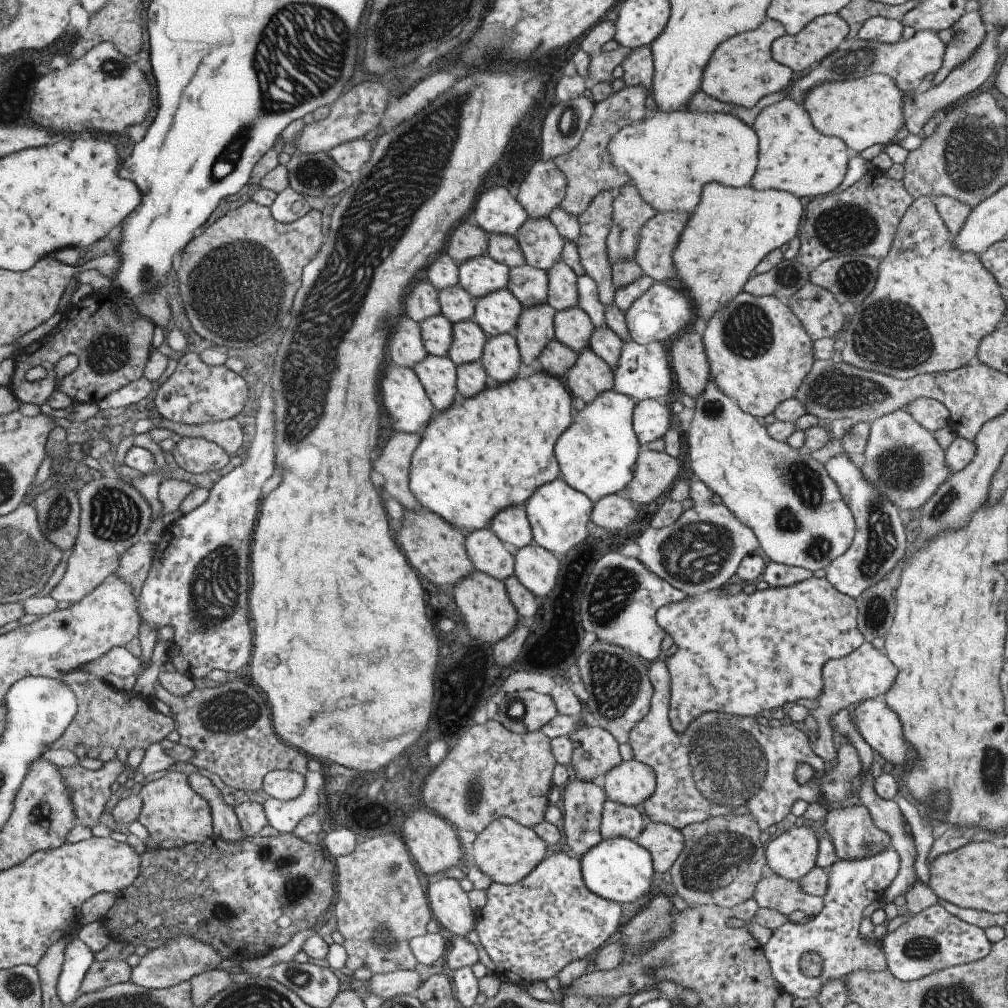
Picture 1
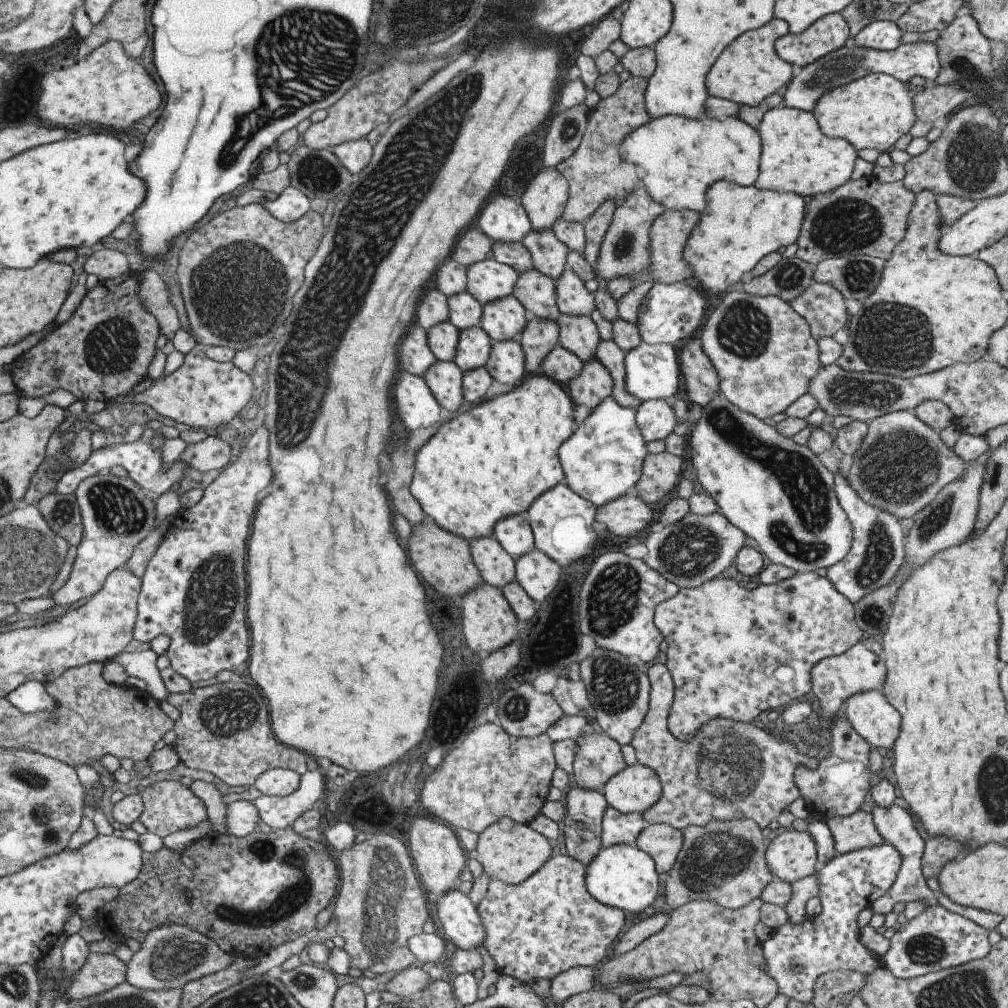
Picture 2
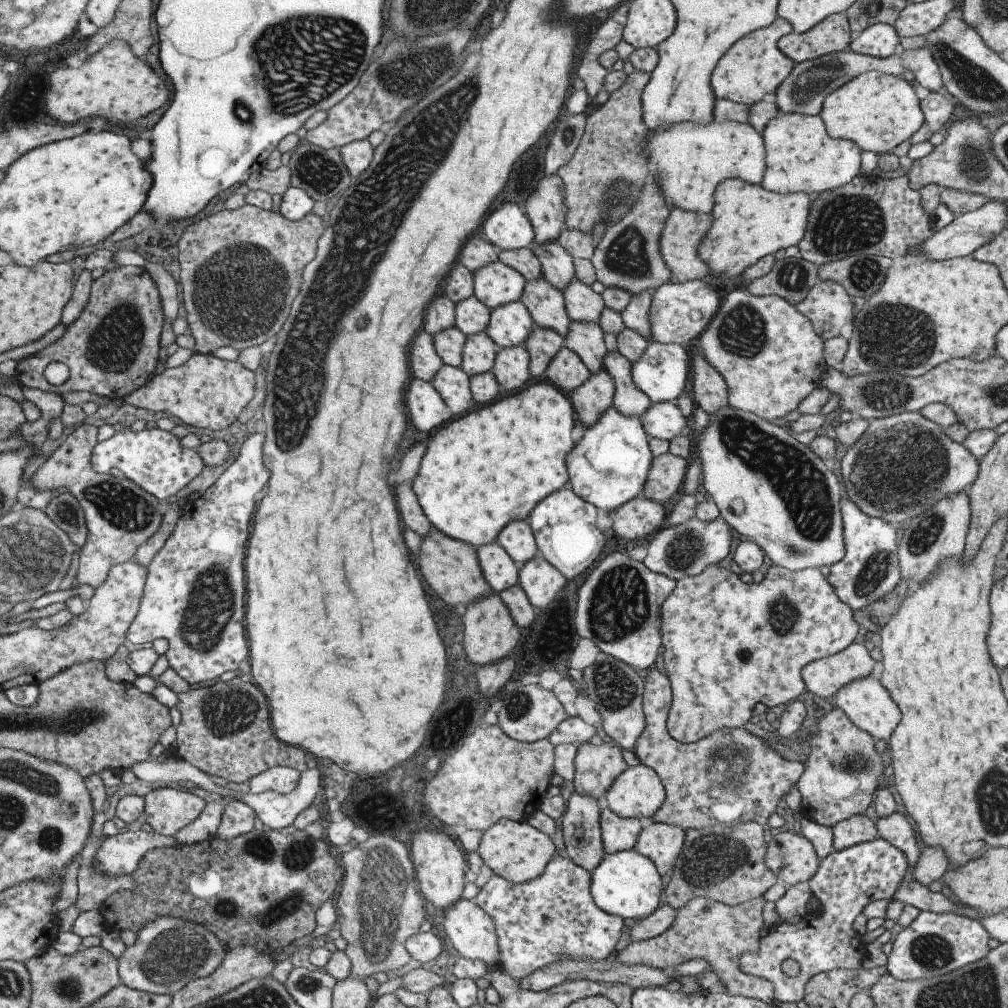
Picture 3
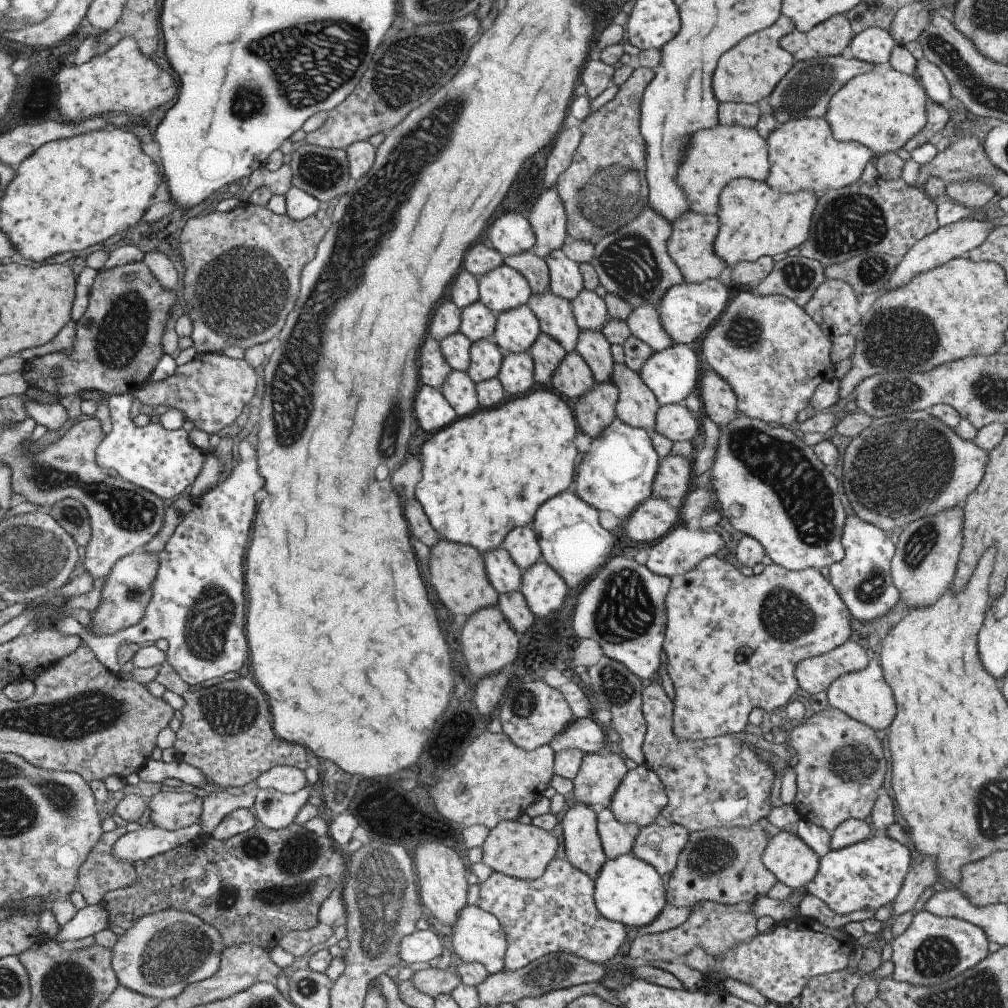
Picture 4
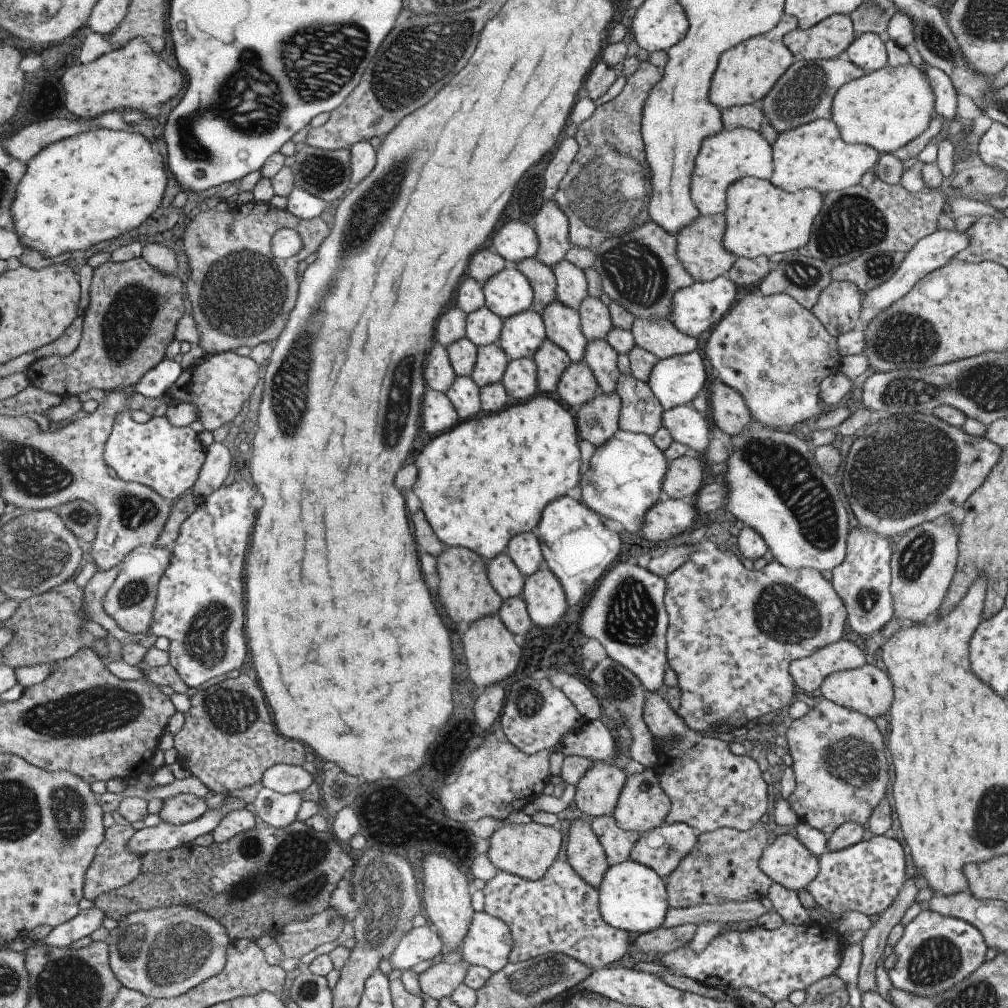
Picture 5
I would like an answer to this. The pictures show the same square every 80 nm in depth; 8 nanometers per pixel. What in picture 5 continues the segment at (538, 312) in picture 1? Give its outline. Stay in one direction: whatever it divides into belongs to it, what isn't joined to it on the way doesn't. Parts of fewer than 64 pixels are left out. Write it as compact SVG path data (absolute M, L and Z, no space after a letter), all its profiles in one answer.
M545 338L534 350L532 359L536 366L539 392L553 392L561 371L570 363L567 353Z

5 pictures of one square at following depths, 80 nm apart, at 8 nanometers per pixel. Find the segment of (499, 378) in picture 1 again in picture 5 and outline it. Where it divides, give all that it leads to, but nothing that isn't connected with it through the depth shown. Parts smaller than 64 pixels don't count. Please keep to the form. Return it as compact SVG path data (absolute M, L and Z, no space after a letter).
M529 357L508 359L501 384L511 403L523 402L537 392L536 366Z

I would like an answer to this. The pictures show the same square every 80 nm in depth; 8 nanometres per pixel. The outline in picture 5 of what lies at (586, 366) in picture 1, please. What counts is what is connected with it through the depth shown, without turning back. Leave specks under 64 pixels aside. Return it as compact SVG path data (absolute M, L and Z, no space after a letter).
M613 391L609 394L597 392L591 400L580 405L575 412L576 431L578 438L590 442L594 448L605 442L618 429L618 414L620 411L619 395Z

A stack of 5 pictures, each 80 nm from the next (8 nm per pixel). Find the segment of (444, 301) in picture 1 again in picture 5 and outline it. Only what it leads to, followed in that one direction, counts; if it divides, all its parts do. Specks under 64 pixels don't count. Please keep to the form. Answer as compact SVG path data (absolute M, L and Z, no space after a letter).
M484 306L468 312L465 317L464 336L476 347L496 343L502 320Z

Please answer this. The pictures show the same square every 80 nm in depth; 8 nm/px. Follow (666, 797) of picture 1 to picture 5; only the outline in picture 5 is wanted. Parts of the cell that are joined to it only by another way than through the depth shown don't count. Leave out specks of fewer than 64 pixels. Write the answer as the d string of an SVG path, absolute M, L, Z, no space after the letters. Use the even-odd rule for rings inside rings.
M662 691L645 693L642 721L650 732L656 757L653 770L670 802L665 823L686 824L694 835L721 827L746 831L759 823L767 810L767 785L751 757L731 753L731 742L702 736L688 729L669 707ZM674 736L678 736L678 740L674 745L669 744L668 740Z

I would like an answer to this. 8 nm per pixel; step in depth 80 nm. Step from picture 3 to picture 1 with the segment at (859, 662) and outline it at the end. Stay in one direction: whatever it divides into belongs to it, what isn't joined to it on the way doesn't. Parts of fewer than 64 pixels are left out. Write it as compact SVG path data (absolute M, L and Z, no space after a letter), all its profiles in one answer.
M870 643L857 646L843 658L832 659L821 666L821 694L817 698L817 707L809 714L817 724L815 733L819 737L830 738L831 718L841 709L851 709L861 700L882 698L883 694L891 688L897 676L897 668L883 656L881 650L875 650Z

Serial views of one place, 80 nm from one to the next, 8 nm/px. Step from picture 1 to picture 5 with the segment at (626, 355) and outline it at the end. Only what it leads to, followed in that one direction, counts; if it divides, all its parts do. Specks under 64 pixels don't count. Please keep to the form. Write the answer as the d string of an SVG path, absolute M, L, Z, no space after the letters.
M696 351L659 359L651 367L646 383L663 411L689 404L705 386L703 360Z

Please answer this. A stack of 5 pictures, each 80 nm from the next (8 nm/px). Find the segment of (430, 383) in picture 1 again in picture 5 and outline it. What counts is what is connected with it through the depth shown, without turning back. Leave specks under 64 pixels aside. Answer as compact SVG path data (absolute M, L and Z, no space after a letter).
M454 376L444 395L449 399L457 413L458 420L464 421L480 414L480 396L478 386L468 376Z

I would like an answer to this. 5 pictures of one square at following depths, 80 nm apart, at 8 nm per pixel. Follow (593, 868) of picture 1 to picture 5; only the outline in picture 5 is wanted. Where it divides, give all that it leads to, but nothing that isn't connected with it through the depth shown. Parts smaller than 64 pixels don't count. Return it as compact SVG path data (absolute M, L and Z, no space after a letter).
M631 859L608 865L596 891L601 918L609 926L635 934L661 927L668 907L666 890L663 880L652 868Z

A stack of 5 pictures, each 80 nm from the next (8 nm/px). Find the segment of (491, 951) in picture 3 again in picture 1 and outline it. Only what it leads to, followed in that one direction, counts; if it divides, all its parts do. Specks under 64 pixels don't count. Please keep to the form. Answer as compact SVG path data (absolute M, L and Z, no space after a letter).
M437 878L431 884L426 886L426 900L440 928L447 930L447 934L459 936L459 938L467 938L466 935L474 929L476 912L471 910L467 894L461 890L458 881L453 878Z

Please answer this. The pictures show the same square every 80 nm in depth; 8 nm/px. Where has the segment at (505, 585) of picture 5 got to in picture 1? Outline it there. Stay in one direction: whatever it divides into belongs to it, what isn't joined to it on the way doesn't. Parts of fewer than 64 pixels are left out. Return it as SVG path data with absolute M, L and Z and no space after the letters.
M488 527L464 536L465 553L477 572L483 572L499 582L514 575L514 556L495 538Z

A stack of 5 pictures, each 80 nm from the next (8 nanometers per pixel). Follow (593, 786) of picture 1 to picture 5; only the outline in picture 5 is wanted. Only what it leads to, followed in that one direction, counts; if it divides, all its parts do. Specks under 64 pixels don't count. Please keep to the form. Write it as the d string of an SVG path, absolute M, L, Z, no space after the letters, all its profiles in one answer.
M591 817L571 819L567 830L566 861L588 884L597 888L608 862L601 844L593 834Z

